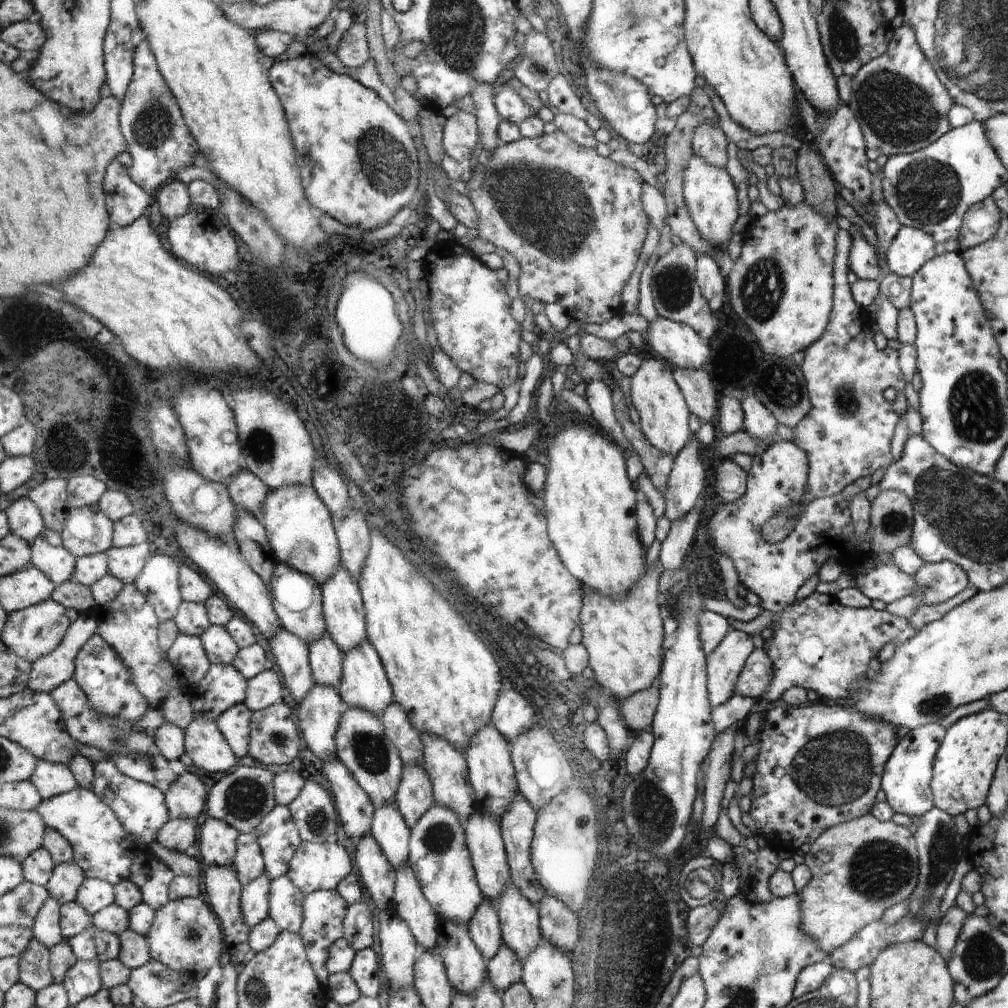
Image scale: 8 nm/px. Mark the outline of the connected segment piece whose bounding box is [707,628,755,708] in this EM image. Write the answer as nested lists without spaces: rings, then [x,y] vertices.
[[[731,628],[719,647],[707,654],[708,696],[712,706],[718,708],[732,698],[744,663],[754,649],[751,635]]]

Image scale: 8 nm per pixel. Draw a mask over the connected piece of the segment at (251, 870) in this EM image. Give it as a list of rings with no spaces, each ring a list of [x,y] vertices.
[[[251,832],[239,834],[236,840],[236,854],[232,856],[232,866],[239,875],[240,886],[256,880],[266,870],[263,852],[260,852],[259,839]]]

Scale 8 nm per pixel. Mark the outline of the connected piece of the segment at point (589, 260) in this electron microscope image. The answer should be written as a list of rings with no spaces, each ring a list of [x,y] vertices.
[[[557,129],[550,134],[542,133],[538,138],[524,138],[510,144],[502,143],[498,150],[494,150],[492,158],[486,162],[479,162],[472,172],[466,173],[468,196],[472,206],[478,214],[478,237],[486,240],[497,248],[504,248],[510,252],[520,263],[521,272],[518,276],[519,298],[527,303],[540,300],[544,304],[558,302],[567,310],[572,319],[580,320],[583,323],[602,324],[616,316],[622,315],[625,311],[621,302],[621,294],[624,290],[626,280],[632,276],[636,262],[642,252],[642,240],[646,240],[648,232],[648,216],[644,218],[642,208],[642,186],[644,181],[640,174],[630,168],[616,164],[608,157],[601,156],[596,149],[580,146],[570,136]]]

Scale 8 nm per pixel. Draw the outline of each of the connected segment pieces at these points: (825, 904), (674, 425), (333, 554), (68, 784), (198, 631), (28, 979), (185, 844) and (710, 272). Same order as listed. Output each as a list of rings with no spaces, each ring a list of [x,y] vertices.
[[[870,813],[824,831],[811,846],[804,859],[811,870],[811,879],[801,892],[800,908],[804,914],[804,932],[812,936],[828,955],[832,950],[848,943],[852,936],[868,924],[882,919],[887,908],[907,900],[915,892],[916,882],[919,882],[917,844],[914,844],[908,827],[898,826],[891,820],[880,822]]]
[[[644,353],[640,368],[631,376],[630,390],[632,409],[638,412],[638,426],[644,438],[650,442],[650,446],[664,454],[678,456],[691,440],[692,434],[688,427],[690,409],[682,389],[676,384],[674,367],[655,353]]]
[[[313,485],[284,486],[278,490],[269,490],[264,504],[255,517],[265,526],[275,560],[286,564],[292,570],[298,570],[306,576],[312,576],[321,587],[324,582],[334,578],[336,570],[341,567],[340,547],[332,522],[331,512],[320,500],[319,493]]]
[[[41,760],[31,780],[40,791],[44,799],[72,792],[79,787],[78,779],[71,766],[54,764]]]
[[[183,601],[176,618],[180,632],[190,636],[203,636],[213,625],[206,603]]]
[[[34,938],[28,951],[20,956],[20,978],[21,981],[40,992],[54,984],[54,973],[52,968],[52,951],[40,940]]]
[[[172,819],[159,834],[162,846],[187,854],[198,842],[198,820]]]
[[[697,254],[695,277],[706,304],[710,306],[710,312],[718,313],[728,289],[720,268],[708,254]]]

